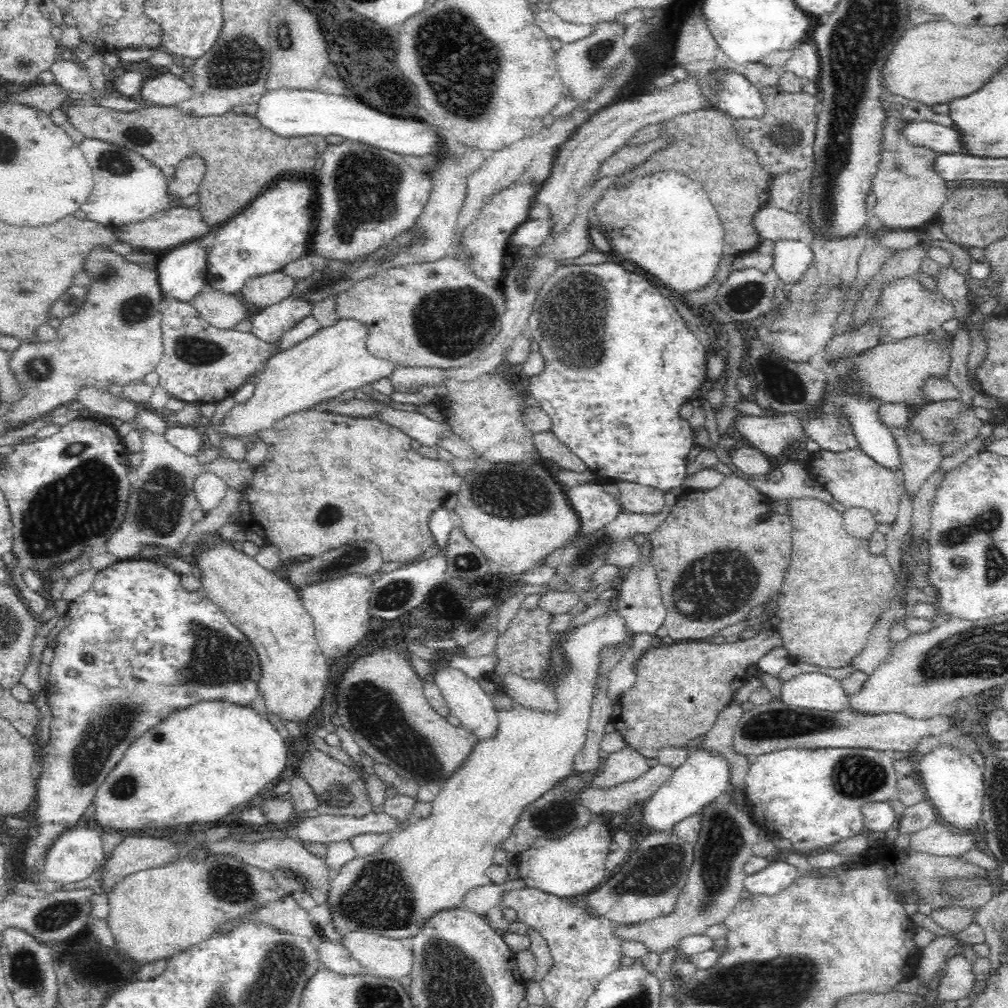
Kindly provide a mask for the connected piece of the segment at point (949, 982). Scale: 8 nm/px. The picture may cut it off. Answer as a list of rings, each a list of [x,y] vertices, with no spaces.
[[[962,954],[950,957],[944,966],[943,977],[938,983],[936,1002],[957,1001],[974,990],[977,976],[971,971],[971,963]]]

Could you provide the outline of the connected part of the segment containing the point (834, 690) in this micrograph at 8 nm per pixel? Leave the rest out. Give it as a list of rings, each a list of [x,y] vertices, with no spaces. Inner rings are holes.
[[[802,672],[788,682],[781,683],[779,699],[786,705],[840,712],[851,706],[842,683],[822,672]]]

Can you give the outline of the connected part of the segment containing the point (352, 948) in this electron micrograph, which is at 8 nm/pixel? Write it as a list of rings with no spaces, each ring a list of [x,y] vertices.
[[[351,930],[339,934],[339,942],[368,973],[400,979],[413,967],[413,950],[400,939],[371,931]]]

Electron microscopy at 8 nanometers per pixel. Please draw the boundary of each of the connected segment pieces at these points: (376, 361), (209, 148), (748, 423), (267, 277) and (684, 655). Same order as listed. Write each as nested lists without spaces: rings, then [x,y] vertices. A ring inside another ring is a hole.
[[[355,318],[338,319],[332,326],[322,327],[310,338],[302,340],[300,344],[272,355],[268,360],[262,376],[255,384],[254,394],[244,404],[236,404],[227,415],[215,426],[220,438],[228,436],[241,436],[244,440],[253,439],[248,434],[257,434],[260,429],[268,428],[275,420],[284,415],[312,409],[322,399],[338,397],[345,390],[358,389],[364,384],[372,383],[380,378],[389,377],[398,366],[392,359],[378,357],[368,349],[370,328],[364,321]]]
[[[115,94],[104,100],[94,100],[88,95],[86,99],[81,99],[81,103],[69,106],[66,116],[84,134],[84,138],[111,142],[116,146],[137,152],[154,163],[166,178],[172,178],[175,166],[184,158],[192,154],[202,158],[205,162],[205,177],[202,178],[198,188],[198,203],[195,207],[198,212],[201,212],[204,222],[210,228],[221,225],[238,214],[257,195],[262,194],[270,183],[280,178],[279,175],[283,174],[285,169],[290,173],[310,175],[313,174],[314,164],[316,164],[316,152],[318,152],[316,135],[286,138],[278,136],[260,126],[250,110],[240,115],[226,111],[218,116],[191,117],[176,106],[156,106],[156,104],[143,106],[142,102],[135,97],[128,98]]]
[[[793,414],[778,417],[737,416],[732,428],[741,434],[750,446],[755,446],[772,460],[785,460],[786,450],[794,443],[806,441],[806,435]]]
[[[283,270],[249,276],[239,290],[245,302],[264,308],[288,298],[295,280]]]
[[[774,630],[760,632],[748,639],[741,638],[734,643],[714,644],[702,640],[673,642],[668,646],[654,645],[641,653],[636,683],[614,703],[611,722],[627,745],[640,751],[644,757],[656,758],[657,752],[664,747],[685,747],[691,740],[713,728],[720,712],[732,702],[737,690],[750,678],[748,669],[756,666],[762,656],[780,646],[782,639]]]

